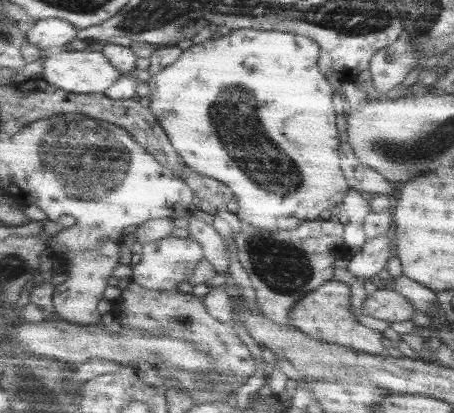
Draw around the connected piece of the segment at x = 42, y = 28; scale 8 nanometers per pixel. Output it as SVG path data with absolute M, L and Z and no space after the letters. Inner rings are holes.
M48 18L40 20L34 28L28 30L28 44L36 44L42 52L48 52L54 46L64 46L72 42L76 34L80 34L80 30L74 24L60 18Z

